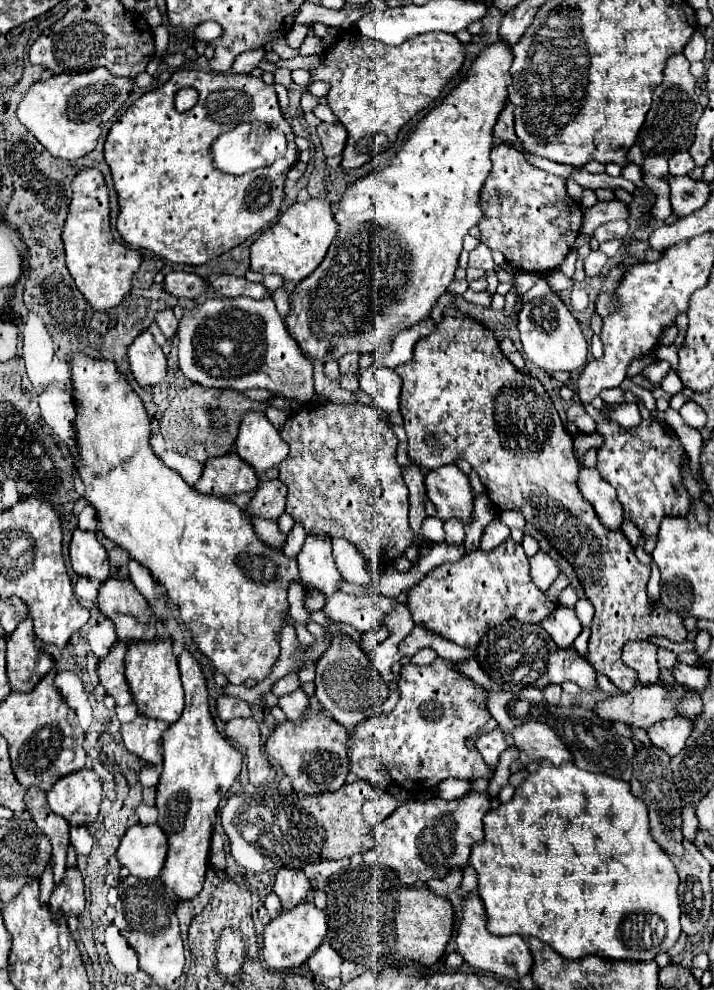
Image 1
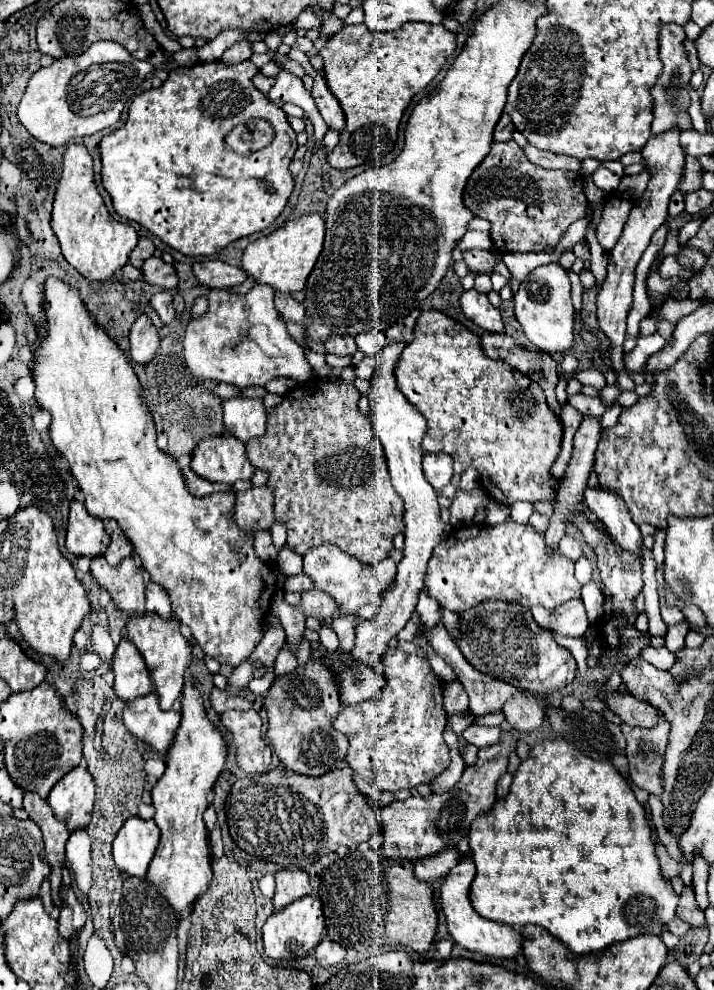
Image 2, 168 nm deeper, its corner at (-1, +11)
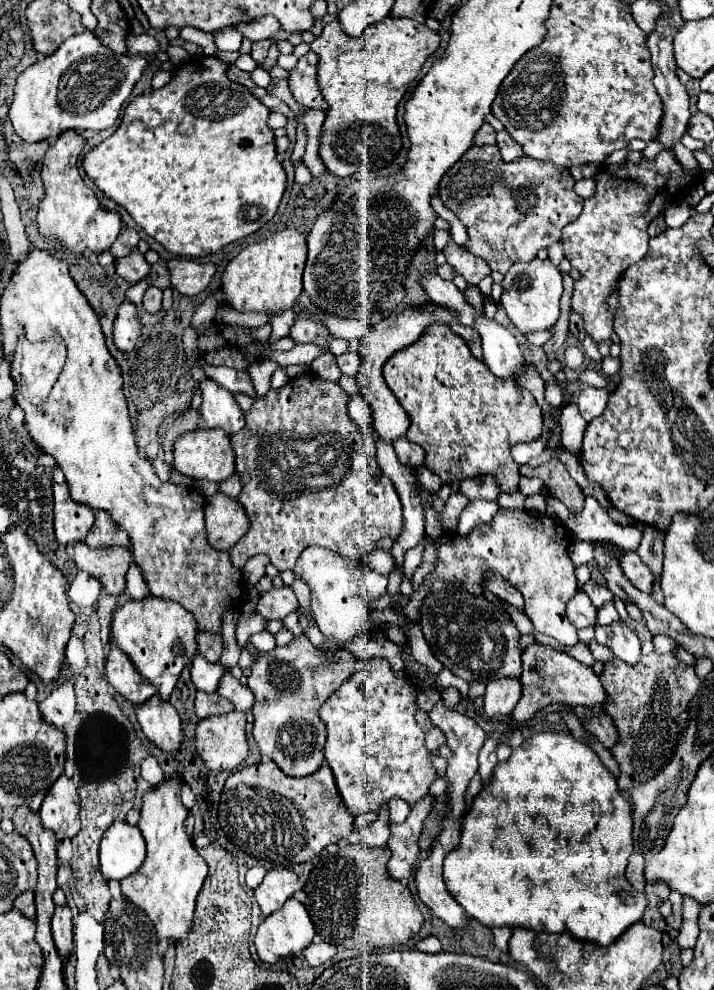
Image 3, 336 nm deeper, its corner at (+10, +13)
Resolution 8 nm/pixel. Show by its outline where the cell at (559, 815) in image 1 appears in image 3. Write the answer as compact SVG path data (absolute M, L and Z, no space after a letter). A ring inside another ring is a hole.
M535 733L529 739L525 739L517 749L513 749L509 761L499 763L495 767L491 783L487 787L483 787L481 793L475 797L473 807L465 815L465 821L463 821L459 849L453 851L453 855L445 857L443 879L445 879L445 885L447 885L449 893L453 895L453 899L467 911L469 917L477 919L485 927L507 925L507 927L527 927L527 929L545 931L545 933L569 931L579 941L589 941L593 945L605 947L605 945L611 945L627 927L639 923L649 905L647 895L635 891L633 885L625 877L631 853L633 853L631 807L621 797L621 793L617 789L617 779L601 763L597 753L593 749L589 749L587 745L579 743L571 733Z

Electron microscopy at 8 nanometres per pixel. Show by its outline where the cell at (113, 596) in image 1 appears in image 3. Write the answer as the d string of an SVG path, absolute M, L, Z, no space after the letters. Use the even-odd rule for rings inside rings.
M77 543L75 545L75 565L81 571L87 571L89 575L93 575L97 581L101 581L103 589L109 595L121 597L125 595L125 575L127 569L131 565L131 553L125 547L107 547L107 549L89 549L85 543Z

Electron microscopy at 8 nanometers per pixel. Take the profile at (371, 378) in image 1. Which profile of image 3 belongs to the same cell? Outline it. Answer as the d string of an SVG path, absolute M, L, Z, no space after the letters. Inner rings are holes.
M347 351L347 353L343 353L343 355L337 357L337 365L339 365L339 369L341 369L343 375L355 377L357 371L359 371L359 365L361 365L361 357L359 357L359 353Z

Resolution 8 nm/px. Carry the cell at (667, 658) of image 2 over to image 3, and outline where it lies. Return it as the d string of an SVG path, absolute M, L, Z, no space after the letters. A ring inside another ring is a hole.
M623 621L605 625L605 627L597 627L595 641L609 647L615 653L615 657L623 659L625 663L635 665L641 659L641 641Z

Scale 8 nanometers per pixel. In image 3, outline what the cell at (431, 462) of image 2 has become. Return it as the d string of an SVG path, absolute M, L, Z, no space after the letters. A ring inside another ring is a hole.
M401 437L401 439L395 441L393 447L397 451L397 457L399 457L401 465L405 465L409 469L425 467L425 449L421 449L419 445L409 443L405 437Z

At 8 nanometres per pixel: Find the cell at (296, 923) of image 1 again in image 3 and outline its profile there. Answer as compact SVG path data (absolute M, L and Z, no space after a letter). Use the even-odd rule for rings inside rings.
M289 899L281 909L261 921L255 935L255 949L263 963L277 963L287 955L301 953L313 935L315 927L305 905Z

